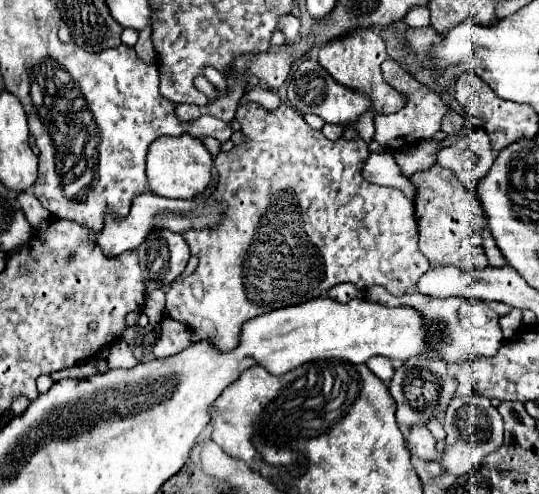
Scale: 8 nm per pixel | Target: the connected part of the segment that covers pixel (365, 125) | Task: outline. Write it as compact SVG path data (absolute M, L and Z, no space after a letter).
M366 113L366 115L362 115L362 117L358 119L358 123L352 125L352 127L360 133L360 137L362 137L366 143L370 143L372 137L374 137L374 123L372 123L372 117L374 117L374 115Z

